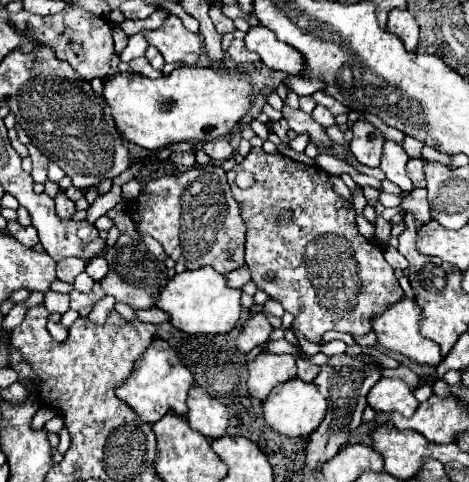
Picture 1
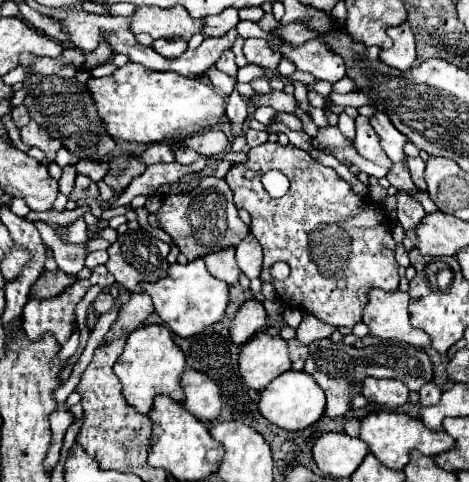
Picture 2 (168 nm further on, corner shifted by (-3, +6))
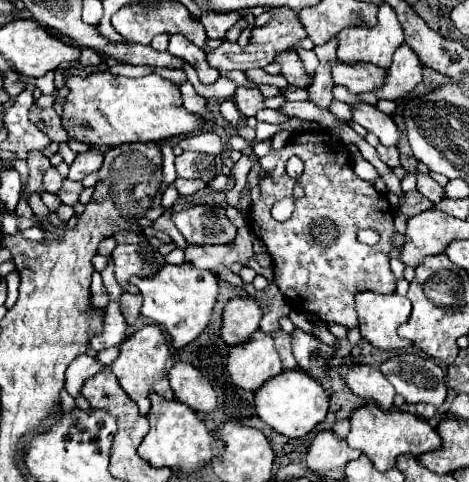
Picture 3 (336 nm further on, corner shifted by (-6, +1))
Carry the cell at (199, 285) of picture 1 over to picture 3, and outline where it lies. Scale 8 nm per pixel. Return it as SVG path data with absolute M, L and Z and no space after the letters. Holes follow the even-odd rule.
M192 263L182 265L166 265L152 277L132 277L132 285L140 289L142 309L140 315L148 317L156 325L162 327L166 335L170 335L172 347L180 349L194 341L208 325L212 317L212 307L218 295L218 279L210 271L202 271L192 267Z

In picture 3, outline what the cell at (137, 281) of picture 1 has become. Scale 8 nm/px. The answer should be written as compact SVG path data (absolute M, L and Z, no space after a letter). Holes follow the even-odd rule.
M150 243L116 245L116 249L112 251L112 259L116 265L116 281L128 293L138 293L138 289L130 285L132 275L154 275L166 263L164 255L160 255L160 251Z

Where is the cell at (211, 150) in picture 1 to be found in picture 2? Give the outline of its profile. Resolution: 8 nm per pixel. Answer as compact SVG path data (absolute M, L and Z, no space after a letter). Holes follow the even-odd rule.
M205 130L201 134L187 138L185 146L193 148L195 152L205 154L205 156L217 156L217 154L223 154L229 148L229 140L219 130Z

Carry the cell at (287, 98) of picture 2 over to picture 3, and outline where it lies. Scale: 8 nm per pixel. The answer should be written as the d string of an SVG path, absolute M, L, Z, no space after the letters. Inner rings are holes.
M238 87L234 93L234 103L240 109L244 117L254 117L256 111L260 111L264 97L258 91L258 87Z

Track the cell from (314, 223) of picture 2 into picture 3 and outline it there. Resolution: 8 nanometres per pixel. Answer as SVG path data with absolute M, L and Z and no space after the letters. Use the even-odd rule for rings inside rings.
M298 131L282 149L260 157L260 165L270 177L260 181L260 199L254 201L248 211L248 223L272 255L276 285L288 297L290 307L344 327L356 327L356 291L396 291L396 277L390 271L388 257L396 229L388 197L378 193L372 181L360 179L350 161L348 147L344 147L336 135L328 131ZM292 155L304 163L304 171L298 179L286 173L286 161ZM296 183L302 185L304 195L294 201L292 217L286 223L278 223L272 219L270 209L276 201L292 197ZM360 229L378 231L380 243L374 247L358 243L356 233Z

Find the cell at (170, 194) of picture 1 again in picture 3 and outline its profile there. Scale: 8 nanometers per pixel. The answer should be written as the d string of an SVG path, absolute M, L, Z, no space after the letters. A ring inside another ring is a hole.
M194 205L172 213L176 229L188 243L196 245L226 245L236 237L236 227L226 219L224 209Z

